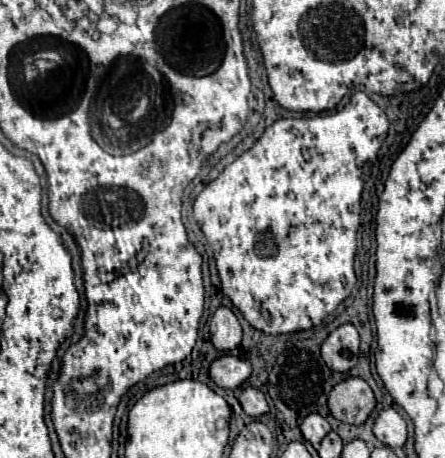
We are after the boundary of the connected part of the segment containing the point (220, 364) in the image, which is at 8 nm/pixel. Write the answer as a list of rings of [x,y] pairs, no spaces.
[[[223,355],[215,359],[209,367],[209,377],[217,387],[235,389],[245,383],[251,375],[251,363],[235,355]]]

